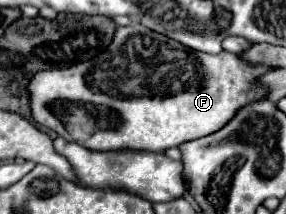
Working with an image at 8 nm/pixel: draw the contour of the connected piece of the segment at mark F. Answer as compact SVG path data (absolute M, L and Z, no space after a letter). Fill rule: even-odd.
M129 24L115 30L111 46L107 46L107 50L97 58L73 64L69 68L41 70L33 74L27 84L27 94L31 100L33 120L55 130L69 142L77 142L89 150L131 148L163 152L165 148L179 146L181 142L217 132L235 116L241 106L265 98L265 90L253 82L267 70L269 68L251 66L231 52L221 52L215 56L195 52L141 24Z

